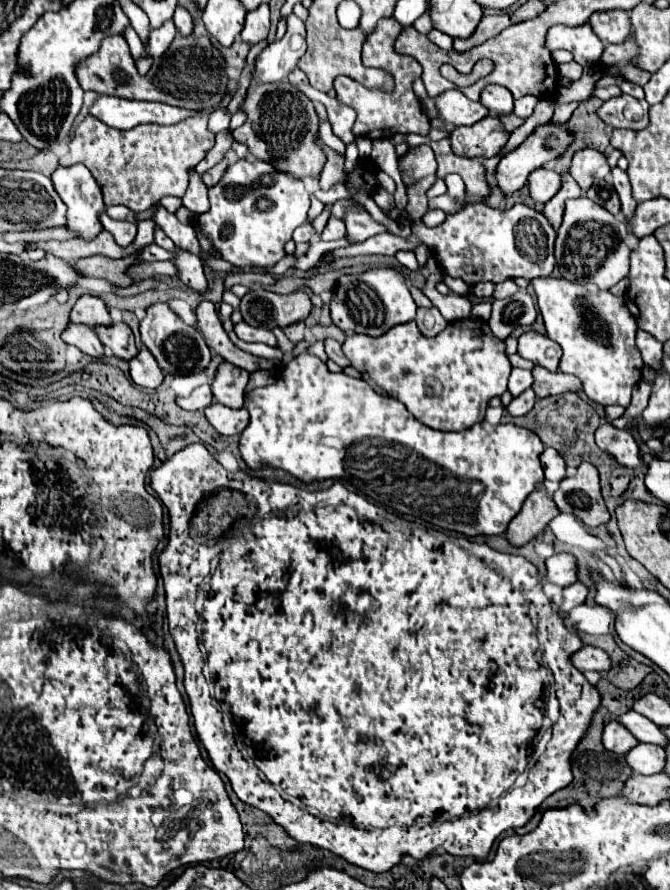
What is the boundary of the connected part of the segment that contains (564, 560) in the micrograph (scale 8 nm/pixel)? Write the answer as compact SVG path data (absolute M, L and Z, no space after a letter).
M567 553L553 555L545 561L545 567L547 567L547 581L549 583L555 583L559 587L567 587L577 581L573 555L567 555Z

